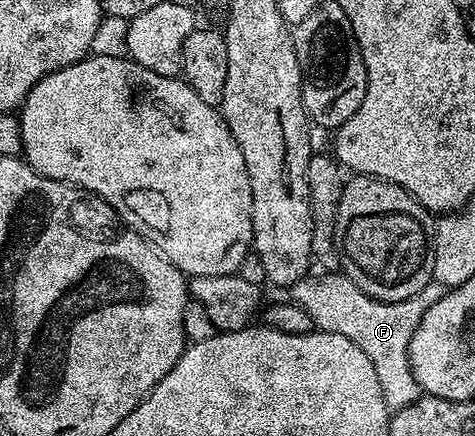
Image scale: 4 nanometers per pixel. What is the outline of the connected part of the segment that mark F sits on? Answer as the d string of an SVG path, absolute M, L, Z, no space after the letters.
M311 272L306 277L294 282L288 288L289 301L299 306L311 317L313 325L324 332L332 332L336 336L345 336L352 340L372 360L372 368L376 368L376 377L380 379L380 392L384 392L384 404L391 412L400 408L408 408L420 397L420 387L416 376L410 367L410 341L428 308L436 304L446 295L447 287L441 286L439 282L431 280L416 292L416 296L408 296L408 300L396 300L395 302L381 302L372 296L368 296L358 287L352 279L341 272Z

